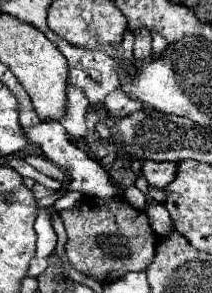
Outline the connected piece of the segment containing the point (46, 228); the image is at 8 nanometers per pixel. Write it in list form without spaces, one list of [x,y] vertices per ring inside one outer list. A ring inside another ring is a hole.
[[[42,208],[38,212],[34,230],[38,234],[38,242],[36,242],[36,258],[46,258],[50,256],[56,248],[56,230],[52,226],[50,220],[50,208]]]

